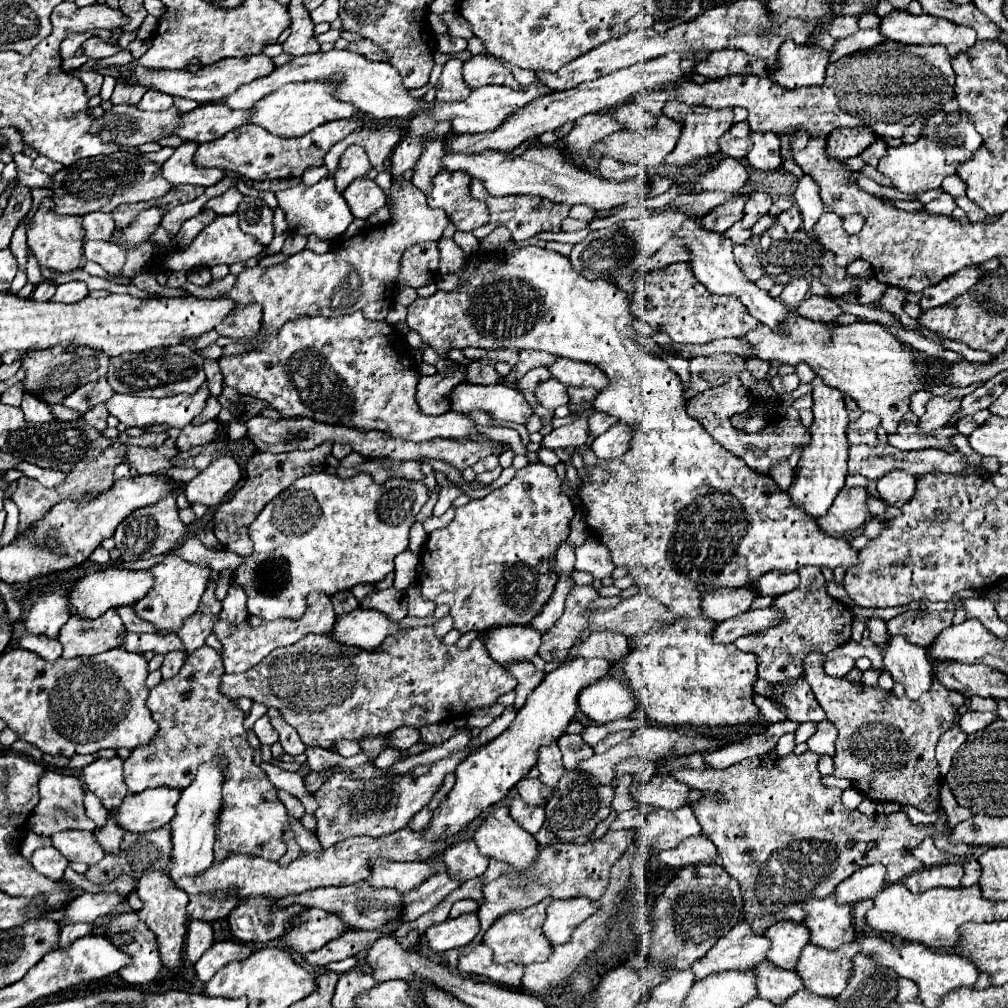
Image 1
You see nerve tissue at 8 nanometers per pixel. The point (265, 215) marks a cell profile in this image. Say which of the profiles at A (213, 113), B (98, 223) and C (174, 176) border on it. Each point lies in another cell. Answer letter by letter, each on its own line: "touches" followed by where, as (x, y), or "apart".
A: apart
B: apart
C: apart

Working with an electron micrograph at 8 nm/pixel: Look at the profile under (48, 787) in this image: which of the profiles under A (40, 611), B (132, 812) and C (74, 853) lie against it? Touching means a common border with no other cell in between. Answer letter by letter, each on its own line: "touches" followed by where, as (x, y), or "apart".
A: apart
B: apart
C: touches (73, 829)

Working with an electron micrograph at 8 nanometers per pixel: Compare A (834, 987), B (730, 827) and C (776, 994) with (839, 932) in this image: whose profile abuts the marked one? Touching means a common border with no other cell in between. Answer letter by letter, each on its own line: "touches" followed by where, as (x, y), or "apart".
A: touches (827, 949)
B: touches (811, 899)
C: apart

